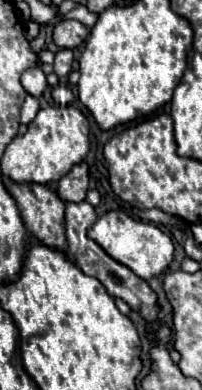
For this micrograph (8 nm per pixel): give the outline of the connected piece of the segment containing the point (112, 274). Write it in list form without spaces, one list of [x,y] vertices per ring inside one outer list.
[[[65,202],[67,210],[65,210],[65,232],[67,232],[67,244],[69,244],[69,252],[73,254],[77,266],[87,274],[87,276],[93,276],[97,278],[105,290],[113,296],[113,298],[121,298],[125,300],[133,310],[141,312],[143,318],[147,320],[155,320],[157,316],[157,308],[155,308],[155,302],[157,302],[157,296],[155,292],[147,286],[147,282],[139,276],[135,276],[127,266],[115,262],[111,256],[107,256],[99,244],[95,244],[91,238],[87,238],[87,230],[93,226],[93,222],[97,220],[97,212],[95,208],[89,204],[89,202],[79,202],[79,204],[73,204],[73,202]]]

